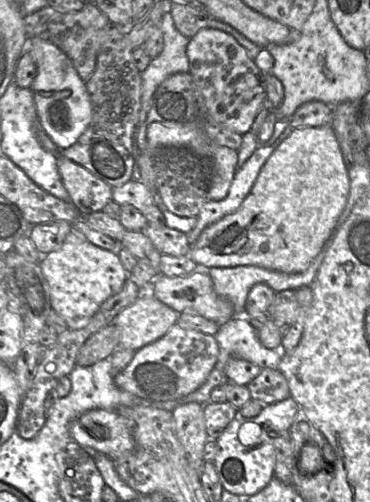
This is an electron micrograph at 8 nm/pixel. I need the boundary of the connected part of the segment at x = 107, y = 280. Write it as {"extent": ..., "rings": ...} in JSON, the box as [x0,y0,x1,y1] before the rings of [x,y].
{"extent":[40,230,129,330],"rings":[[[74,230],[59,250],[42,257],[40,266],[50,287],[53,310],[73,330],[84,328],[101,305],[122,290],[129,277],[117,254],[92,244]]]}

